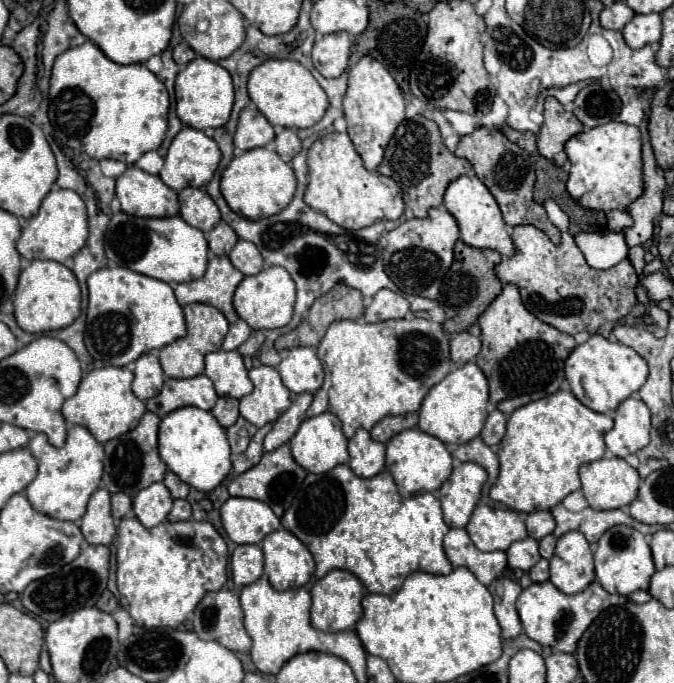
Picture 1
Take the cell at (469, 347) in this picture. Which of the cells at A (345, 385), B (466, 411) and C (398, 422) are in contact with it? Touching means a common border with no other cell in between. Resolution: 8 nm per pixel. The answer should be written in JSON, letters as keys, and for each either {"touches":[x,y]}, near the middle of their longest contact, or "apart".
{"A":{"touches":[449,352]},"B":{"touches":[464,363]},"C":"apart"}

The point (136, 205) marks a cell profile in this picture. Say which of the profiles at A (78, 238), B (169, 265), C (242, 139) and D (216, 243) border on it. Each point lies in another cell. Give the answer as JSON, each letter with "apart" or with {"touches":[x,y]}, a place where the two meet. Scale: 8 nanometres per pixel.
{"A":"apart","B":{"touches":[148,217]},"C":"apart","D":"apart"}

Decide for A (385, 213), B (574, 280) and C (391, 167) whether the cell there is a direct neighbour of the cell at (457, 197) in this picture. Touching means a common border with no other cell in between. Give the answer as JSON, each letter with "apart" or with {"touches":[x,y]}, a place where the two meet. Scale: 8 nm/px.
{"A":"apart","B":{"touches":[514,248]},"C":{"touches":[449,184]}}

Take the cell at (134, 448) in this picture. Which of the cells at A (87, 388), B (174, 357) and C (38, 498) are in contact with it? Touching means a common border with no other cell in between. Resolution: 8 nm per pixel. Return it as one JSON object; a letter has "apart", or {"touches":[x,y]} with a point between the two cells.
{"A":{"touches":[126,431]},"B":"apart","C":{"touches":[102,465]}}

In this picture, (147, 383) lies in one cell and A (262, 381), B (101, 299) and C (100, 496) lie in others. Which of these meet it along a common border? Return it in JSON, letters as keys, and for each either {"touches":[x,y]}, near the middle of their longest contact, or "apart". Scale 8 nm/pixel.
{"A":"apart","B":{"touches":[145,353]},"C":"apart"}

